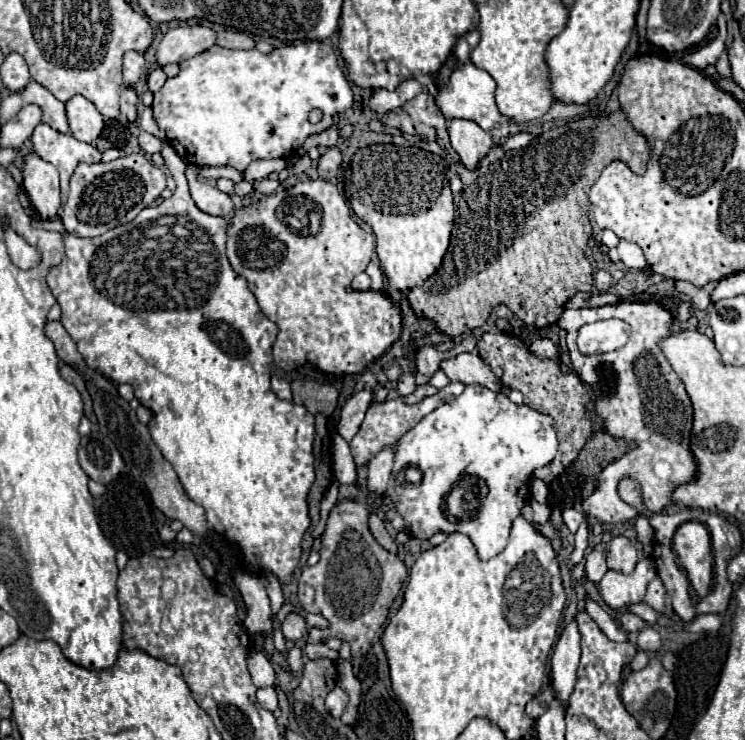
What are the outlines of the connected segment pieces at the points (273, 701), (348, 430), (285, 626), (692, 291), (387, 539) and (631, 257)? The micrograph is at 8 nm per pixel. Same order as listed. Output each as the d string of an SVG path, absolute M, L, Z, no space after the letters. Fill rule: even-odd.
M273 687L257 689L257 701L261 703L263 709L275 711L275 709L277 709L277 693L275 693L275 689L273 689Z
M359 391L345 401L345 405L341 409L339 425L337 425L337 431L345 441L351 441L355 437L355 433L359 431L363 417L365 417L365 411L371 405L371 401L373 401L371 391Z
M289 613L281 623L281 629L287 641L299 641L307 633L307 623L299 613Z
M675 281L675 289L679 293L683 293L683 295L687 295L695 309L705 311L709 307L709 293L715 289L717 283L717 281L711 281L703 287L695 287L695 285L687 283L687 281Z
M369 513L369 531L371 531L371 535L377 539L377 543L379 543L383 549L387 549L389 553L397 553L397 543L395 543L395 539L389 535L389 531L387 531L385 525L383 525L383 521L381 521L375 513Z
M619 241L617 251L619 251L621 261L623 261L629 269L643 269L643 267L647 267L645 255L643 255L643 251L641 251L639 245L629 243L629 241Z

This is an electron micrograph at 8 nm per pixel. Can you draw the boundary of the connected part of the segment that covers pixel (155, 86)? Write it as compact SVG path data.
M157 67L157 69L153 69L151 73L149 73L149 77L147 77L147 83L149 83L149 89L155 93L155 91L159 91L159 87L163 87L163 83L167 81L167 75L163 73L163 69L161 67Z

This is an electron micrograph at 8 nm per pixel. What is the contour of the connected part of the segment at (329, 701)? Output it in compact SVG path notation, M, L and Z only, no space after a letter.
M335 687L335 689L325 697L325 709L327 709L335 719L341 717L343 709L347 707L347 703L349 703L349 697L347 697L347 693L345 693L341 687Z

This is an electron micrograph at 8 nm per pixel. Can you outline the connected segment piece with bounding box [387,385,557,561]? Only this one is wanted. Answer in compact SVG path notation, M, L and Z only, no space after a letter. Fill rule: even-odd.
M467 385L457 399L443 403L401 437L387 495L405 519L405 527L413 537L425 541L439 531L459 531L473 539L477 557L487 561L505 549L513 521L521 517L523 505L531 499L529 481L533 471L547 465L555 453L557 435L551 415L525 403L515 405L505 393L495 393L481 385ZM409 465L421 469L423 481L419 485L401 483L401 473ZM467 475L481 479L487 485L487 495L483 497L477 515L453 523L443 515L441 503L453 485Z

